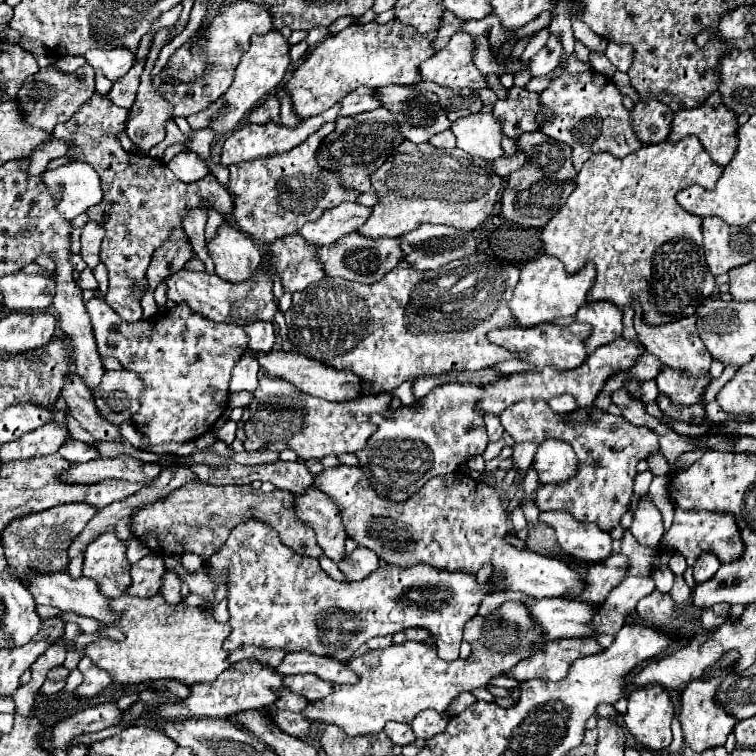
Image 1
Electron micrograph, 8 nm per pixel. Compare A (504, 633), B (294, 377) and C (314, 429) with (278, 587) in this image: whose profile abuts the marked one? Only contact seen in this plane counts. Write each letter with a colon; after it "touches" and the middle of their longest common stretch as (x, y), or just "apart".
A: touches (443, 658)
B: apart
C: apart

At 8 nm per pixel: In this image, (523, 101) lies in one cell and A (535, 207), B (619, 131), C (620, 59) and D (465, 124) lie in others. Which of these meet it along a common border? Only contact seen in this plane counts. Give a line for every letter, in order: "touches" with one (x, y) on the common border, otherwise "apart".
A: touches (526, 131)
B: touches (537, 112)
C: apart
D: touches (498, 120)

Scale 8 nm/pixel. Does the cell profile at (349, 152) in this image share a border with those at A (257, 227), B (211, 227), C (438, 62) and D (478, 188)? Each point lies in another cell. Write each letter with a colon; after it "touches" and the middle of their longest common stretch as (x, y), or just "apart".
A: touches (329, 170)
B: apart
C: apart
D: touches (382, 164)

